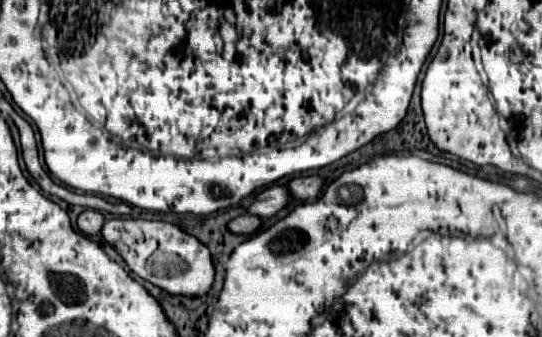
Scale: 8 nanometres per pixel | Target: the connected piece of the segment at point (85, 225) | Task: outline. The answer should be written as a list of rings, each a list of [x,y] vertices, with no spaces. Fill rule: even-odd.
[[[83,210],[83,212],[79,214],[77,226],[79,226],[79,230],[81,230],[83,234],[95,236],[95,234],[101,232],[103,222],[105,222],[105,218],[103,218],[101,212],[97,212],[97,210]]]

